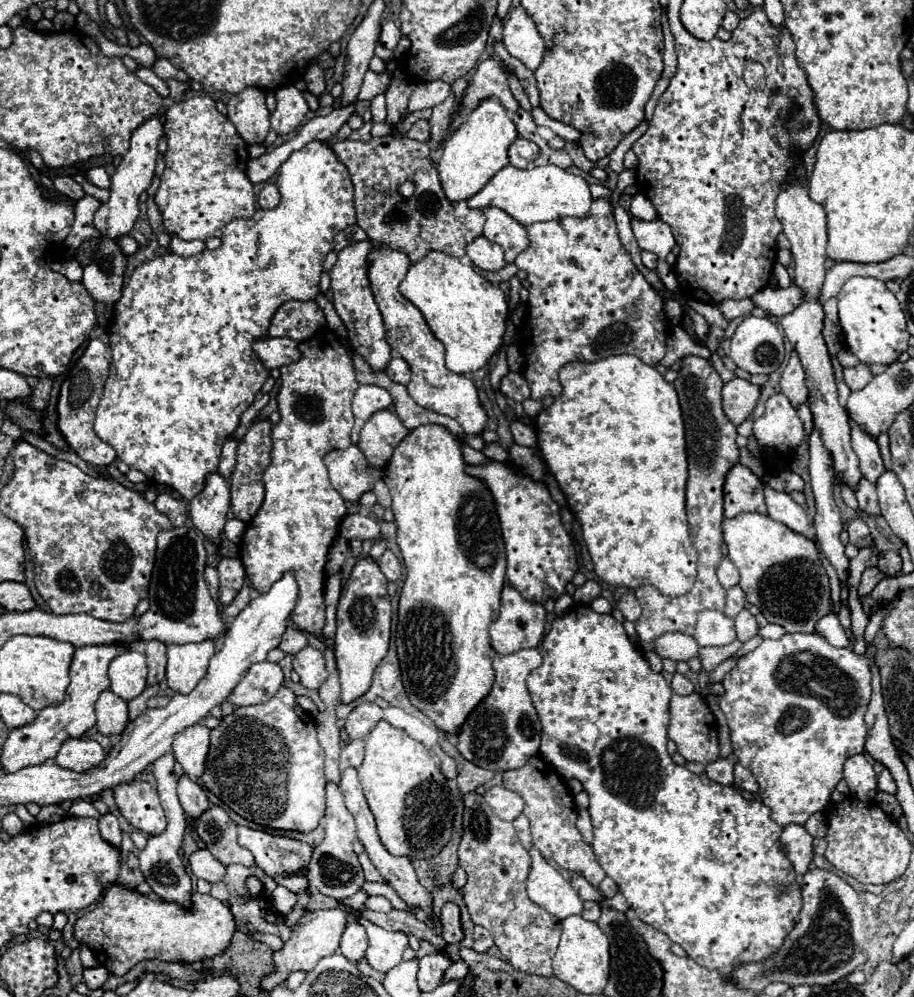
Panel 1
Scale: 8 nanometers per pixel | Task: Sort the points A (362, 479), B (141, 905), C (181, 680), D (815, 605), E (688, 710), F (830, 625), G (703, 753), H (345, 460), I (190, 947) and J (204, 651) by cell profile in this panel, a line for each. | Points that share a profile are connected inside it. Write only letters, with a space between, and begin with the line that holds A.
A H
B I
C J
D
E G
F

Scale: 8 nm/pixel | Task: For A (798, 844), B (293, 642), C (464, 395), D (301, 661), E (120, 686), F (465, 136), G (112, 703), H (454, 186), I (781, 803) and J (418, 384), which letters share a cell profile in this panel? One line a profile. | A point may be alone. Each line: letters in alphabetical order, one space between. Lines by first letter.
A
B
C J
D
E
F H
G
I

